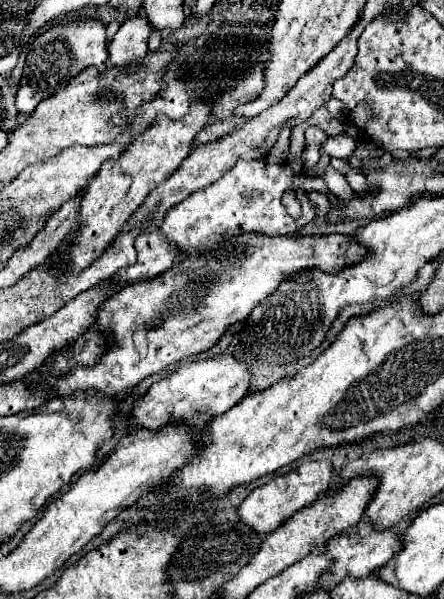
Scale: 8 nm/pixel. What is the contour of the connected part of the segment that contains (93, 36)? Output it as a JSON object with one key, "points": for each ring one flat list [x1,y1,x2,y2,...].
{"points":[[98,20,74,22,74,24,54,24,34,38,28,50,24,74,20,80,20,90,16,94,16,108,20,114,32,114,38,102,60,92,76,74,88,66,106,68,106,26]]}

